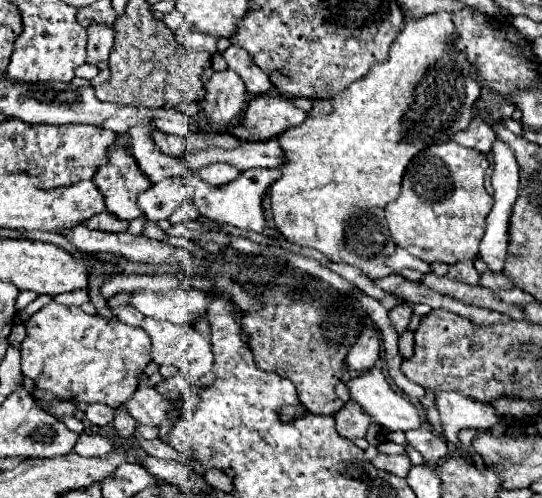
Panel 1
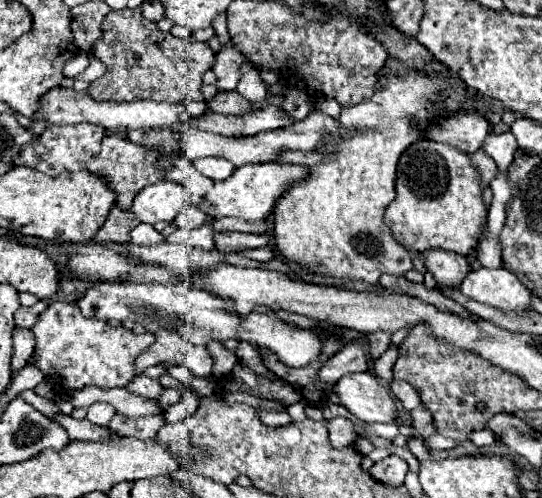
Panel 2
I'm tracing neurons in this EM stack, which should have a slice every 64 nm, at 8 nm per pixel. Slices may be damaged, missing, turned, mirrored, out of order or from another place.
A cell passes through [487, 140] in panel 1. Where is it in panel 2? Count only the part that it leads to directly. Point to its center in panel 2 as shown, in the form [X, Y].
[465, 131]

